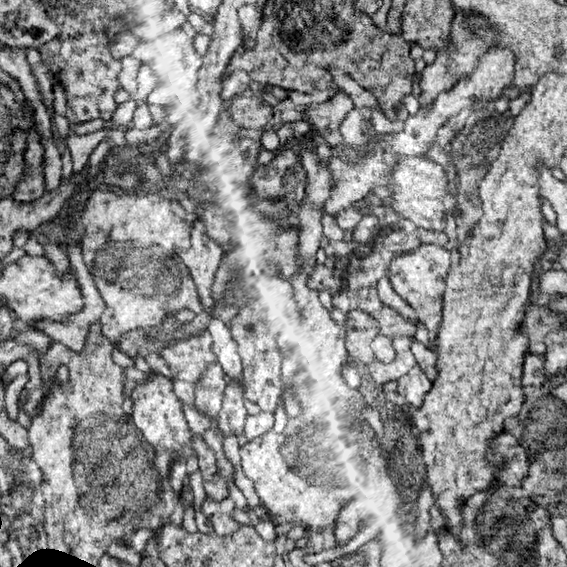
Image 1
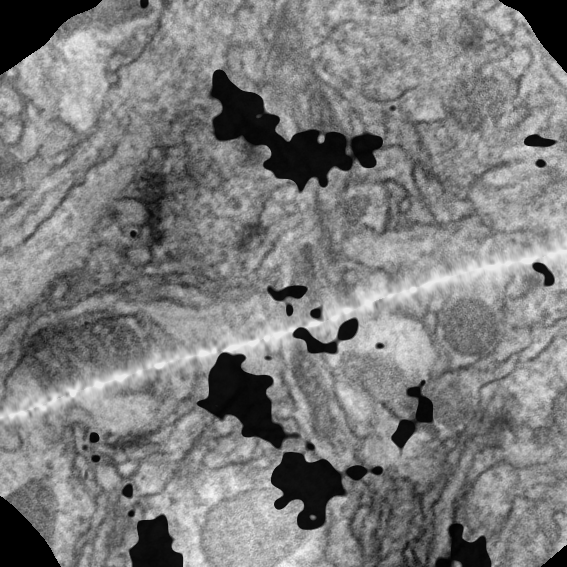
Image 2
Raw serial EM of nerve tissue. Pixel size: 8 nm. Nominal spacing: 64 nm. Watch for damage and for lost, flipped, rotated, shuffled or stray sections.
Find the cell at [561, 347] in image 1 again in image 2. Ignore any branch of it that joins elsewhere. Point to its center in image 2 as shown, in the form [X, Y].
[22, 152]

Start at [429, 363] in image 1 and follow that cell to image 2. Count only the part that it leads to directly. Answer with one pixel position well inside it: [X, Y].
[110, 232]

